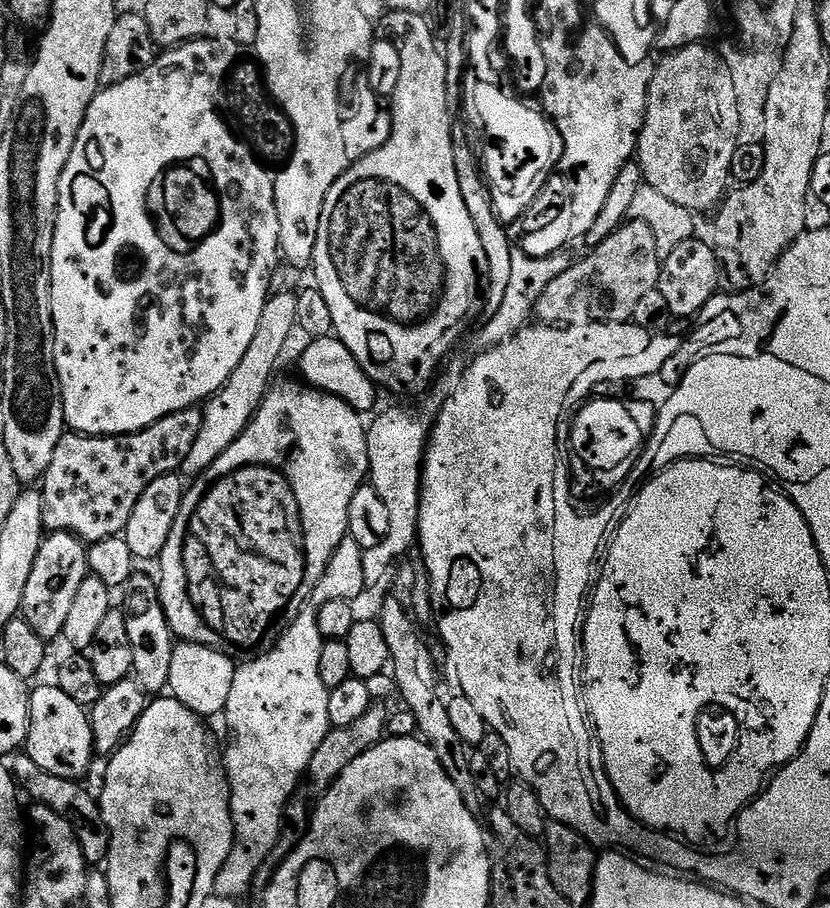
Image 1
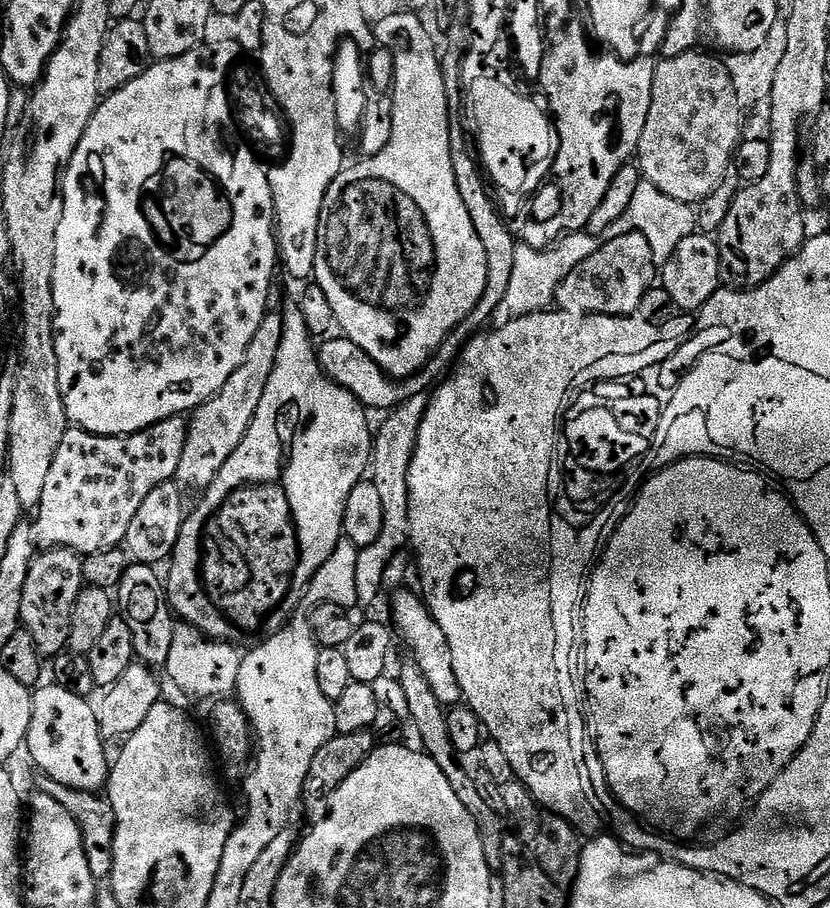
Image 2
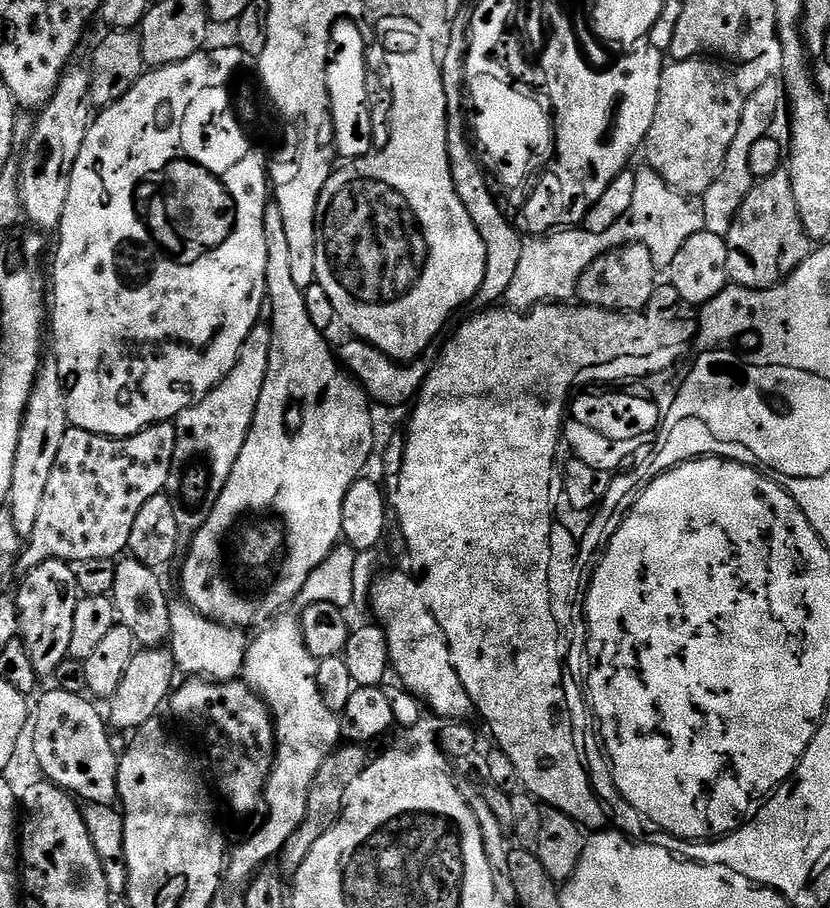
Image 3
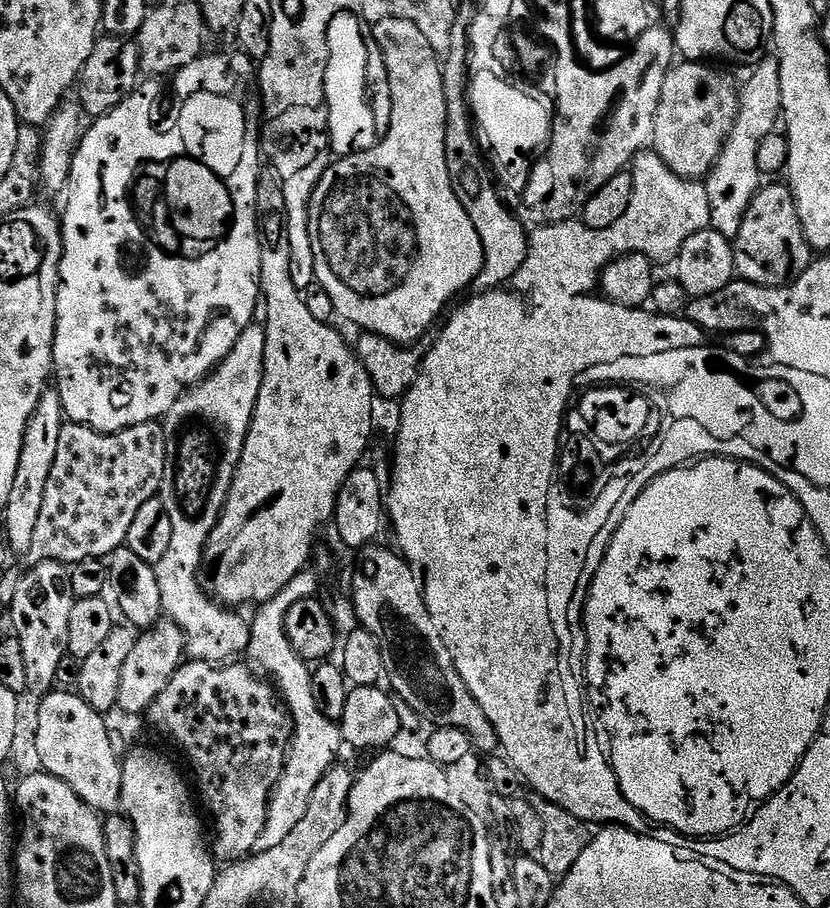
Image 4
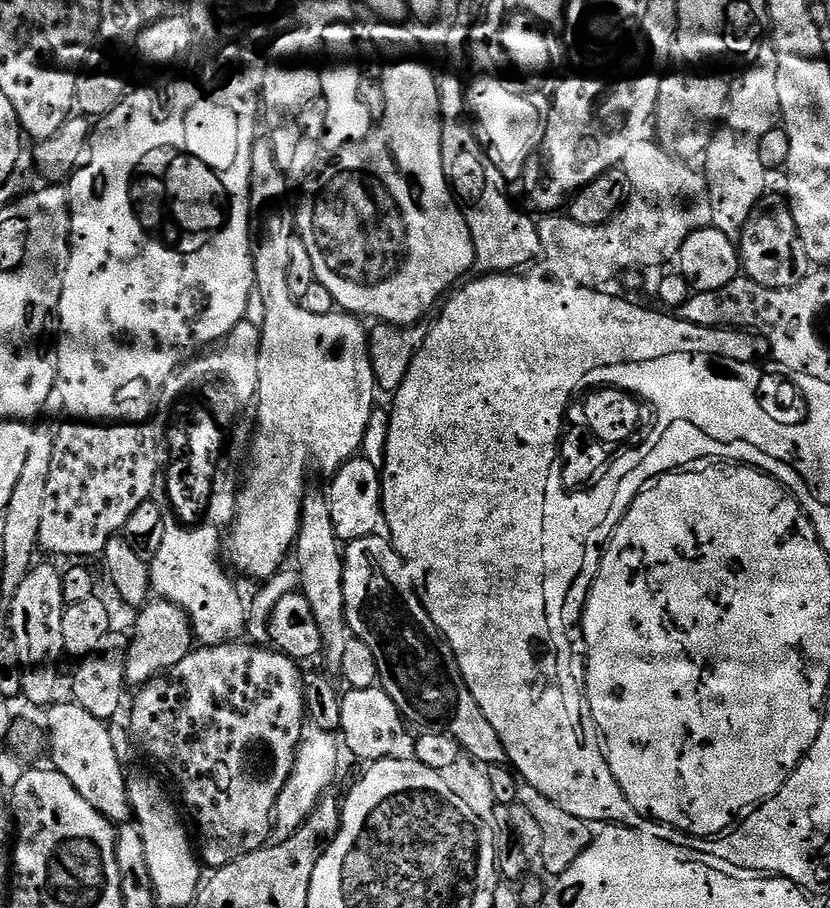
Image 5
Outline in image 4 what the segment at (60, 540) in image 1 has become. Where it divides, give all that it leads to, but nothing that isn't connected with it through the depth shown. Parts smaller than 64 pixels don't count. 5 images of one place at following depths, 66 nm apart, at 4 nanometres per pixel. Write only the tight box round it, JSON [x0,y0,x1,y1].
[10,560,74,698]

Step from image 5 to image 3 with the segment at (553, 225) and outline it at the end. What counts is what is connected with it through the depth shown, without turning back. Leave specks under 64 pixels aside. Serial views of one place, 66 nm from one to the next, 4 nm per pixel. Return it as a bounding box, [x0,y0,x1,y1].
[504,166,704,310]

